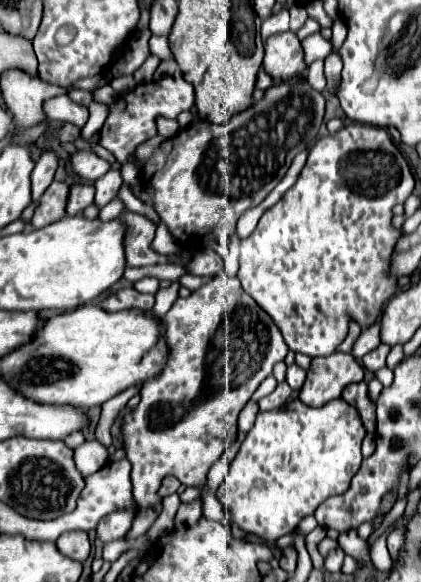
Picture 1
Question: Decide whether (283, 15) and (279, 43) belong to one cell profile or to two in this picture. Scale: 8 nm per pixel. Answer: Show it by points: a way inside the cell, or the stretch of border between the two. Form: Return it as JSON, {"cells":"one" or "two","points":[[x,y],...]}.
{"cells":"two","points":[[264,42],[268,40],[270,36],[274,36],[274,34],[281,34],[282,32],[290,30]]}

